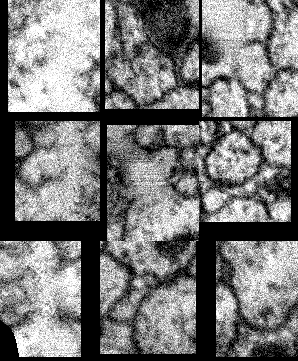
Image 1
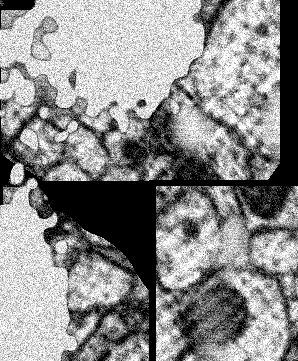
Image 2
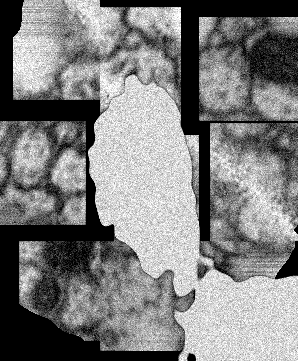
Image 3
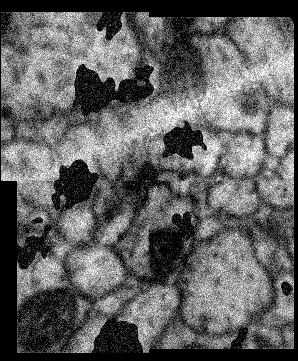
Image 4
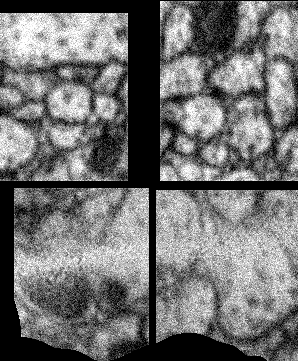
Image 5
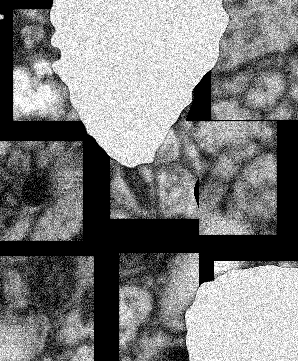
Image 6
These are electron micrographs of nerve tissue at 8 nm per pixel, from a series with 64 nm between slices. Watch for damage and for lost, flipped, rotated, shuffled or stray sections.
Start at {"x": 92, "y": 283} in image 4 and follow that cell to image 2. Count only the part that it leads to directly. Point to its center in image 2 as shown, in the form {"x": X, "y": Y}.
{"x": 276, "y": 252}

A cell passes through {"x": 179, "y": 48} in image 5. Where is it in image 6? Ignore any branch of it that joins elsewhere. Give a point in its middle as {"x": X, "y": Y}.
{"x": 17, "y": 287}

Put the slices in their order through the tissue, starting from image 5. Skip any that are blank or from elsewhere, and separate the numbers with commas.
5, 3, 1, 4, 6, 2

